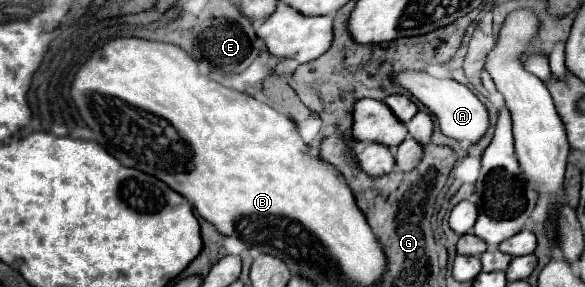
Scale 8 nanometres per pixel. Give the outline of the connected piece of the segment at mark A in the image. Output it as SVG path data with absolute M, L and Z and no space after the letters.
M401 72L395 76L395 80L407 88L415 98L419 98L429 110L431 114L437 116L439 120L439 128L445 136L463 142L463 144L477 144L489 130L489 112L483 106L483 102L463 84L455 82L455 80L441 80L441 78L433 78L427 72Z

